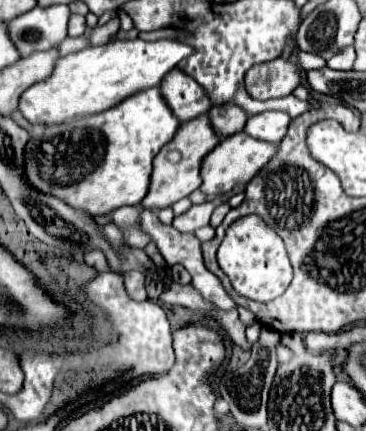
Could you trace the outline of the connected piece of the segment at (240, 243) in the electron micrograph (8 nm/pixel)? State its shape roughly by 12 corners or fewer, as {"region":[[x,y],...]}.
{"region":[[262,218],[228,226],[218,264],[240,296],[270,302],[293,277]]}

